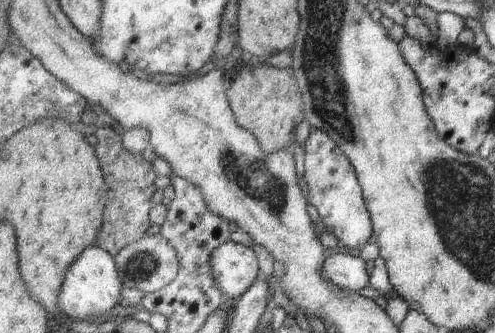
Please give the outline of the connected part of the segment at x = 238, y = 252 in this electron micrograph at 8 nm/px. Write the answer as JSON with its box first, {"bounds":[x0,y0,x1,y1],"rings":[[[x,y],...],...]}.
{"bounds":[209,241,261,300],"rings":[[[233,241],[216,248],[209,264],[215,276],[215,286],[224,294],[225,300],[243,296],[261,276],[259,260],[253,249]]]}

